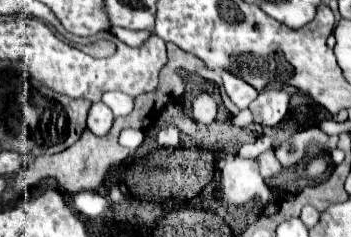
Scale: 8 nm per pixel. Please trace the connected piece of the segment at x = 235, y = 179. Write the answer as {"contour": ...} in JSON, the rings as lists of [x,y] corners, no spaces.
{"contour":[[[255,157],[221,159],[219,163],[221,183],[219,199],[225,205],[243,205],[265,191],[263,177],[259,175],[259,161]]]}

